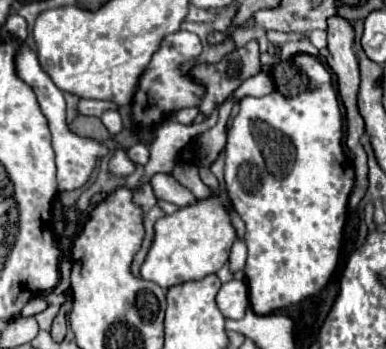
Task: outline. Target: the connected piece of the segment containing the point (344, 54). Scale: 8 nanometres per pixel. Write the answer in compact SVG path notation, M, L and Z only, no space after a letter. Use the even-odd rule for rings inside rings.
M331 16L327 20L327 34L329 34L329 56L327 56L327 66L329 70L335 74L337 78L337 90L339 90L339 96L341 96L341 102L345 106L345 118L347 118L347 138L345 138L345 144L349 148L349 152L353 152L355 160L353 160L353 166L355 166L355 188L351 192L351 198L349 198L349 208L355 208L358 206L359 200L363 198L365 190L367 190L367 154L359 142L361 134L363 134L363 118L357 110L357 88L359 88L359 66L357 66L357 56L353 52L353 26L349 20L341 18L341 16Z

